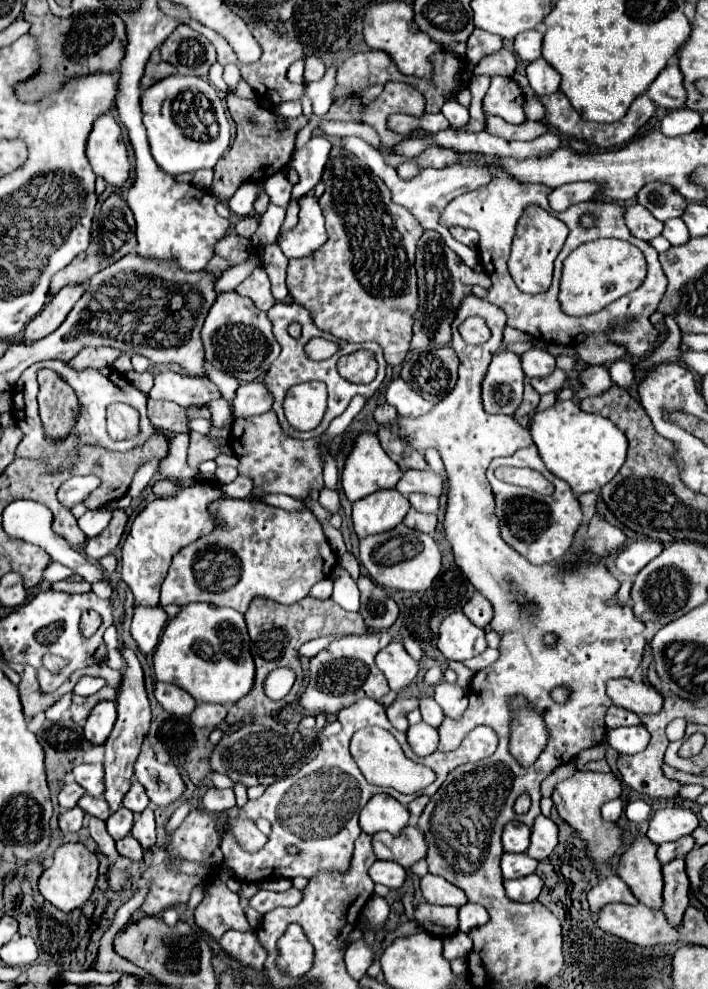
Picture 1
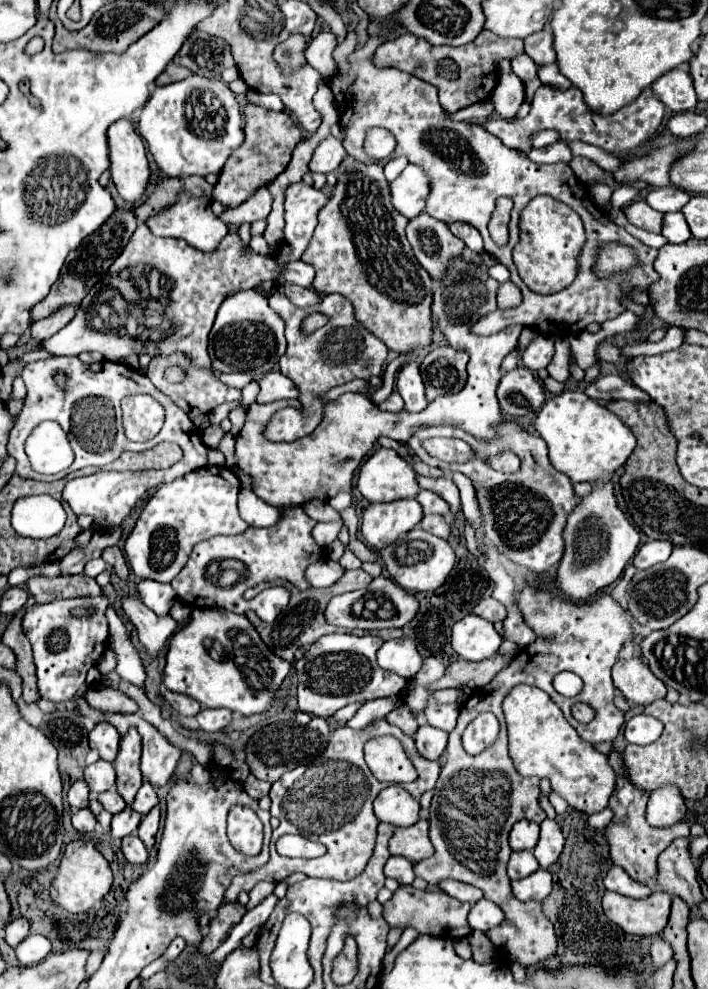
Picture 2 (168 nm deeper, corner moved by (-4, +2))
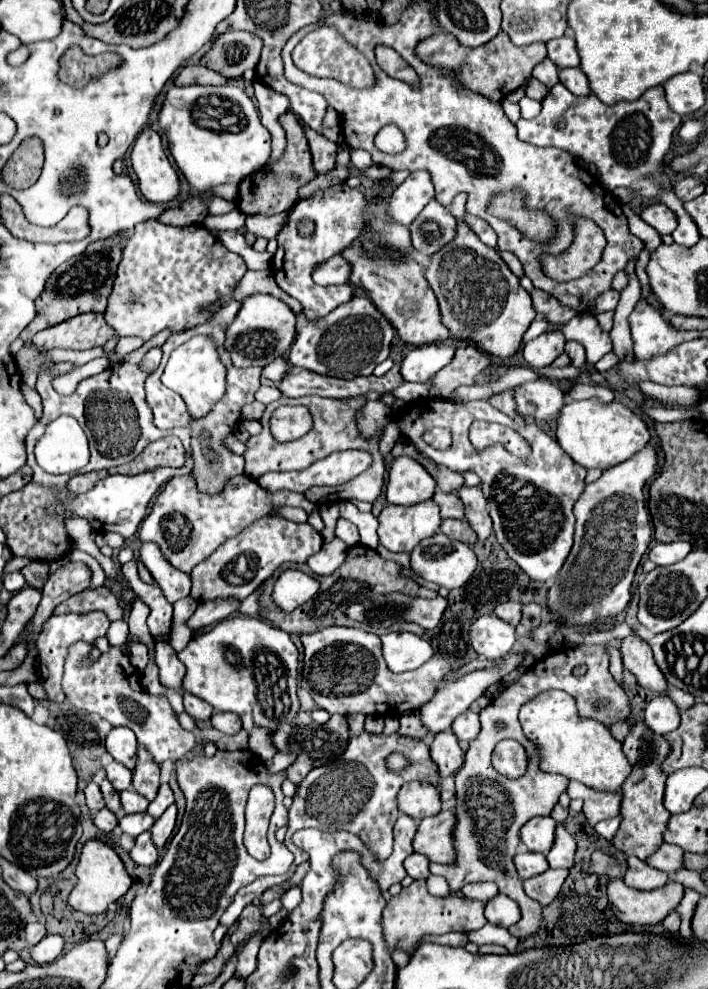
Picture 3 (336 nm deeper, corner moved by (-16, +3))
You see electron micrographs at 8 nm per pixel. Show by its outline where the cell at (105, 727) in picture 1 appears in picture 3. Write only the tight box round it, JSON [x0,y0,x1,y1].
[106,727,136,769]

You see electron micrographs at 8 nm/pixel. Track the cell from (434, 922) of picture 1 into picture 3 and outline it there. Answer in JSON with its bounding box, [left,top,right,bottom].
[382,881,486,953]

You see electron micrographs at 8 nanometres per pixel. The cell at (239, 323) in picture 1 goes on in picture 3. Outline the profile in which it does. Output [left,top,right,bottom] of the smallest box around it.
[226,295,296,367]

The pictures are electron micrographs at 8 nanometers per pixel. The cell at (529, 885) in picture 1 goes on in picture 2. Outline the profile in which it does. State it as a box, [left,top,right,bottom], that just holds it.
[512,870,552,902]

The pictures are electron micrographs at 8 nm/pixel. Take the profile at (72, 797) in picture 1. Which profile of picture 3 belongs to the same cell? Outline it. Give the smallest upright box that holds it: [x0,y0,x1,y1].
[84,783,104,813]

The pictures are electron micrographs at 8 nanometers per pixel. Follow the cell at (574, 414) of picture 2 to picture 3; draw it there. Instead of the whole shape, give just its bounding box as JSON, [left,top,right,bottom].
[556,397,650,469]

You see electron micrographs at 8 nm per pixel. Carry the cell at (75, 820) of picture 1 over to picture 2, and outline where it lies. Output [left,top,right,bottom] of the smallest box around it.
[72,808,96,832]

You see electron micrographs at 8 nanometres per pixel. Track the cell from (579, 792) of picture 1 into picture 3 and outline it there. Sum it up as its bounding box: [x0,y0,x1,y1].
[520,691,632,791]

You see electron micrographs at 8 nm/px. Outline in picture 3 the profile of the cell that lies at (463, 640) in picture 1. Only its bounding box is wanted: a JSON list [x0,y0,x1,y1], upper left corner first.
[468,613,516,659]

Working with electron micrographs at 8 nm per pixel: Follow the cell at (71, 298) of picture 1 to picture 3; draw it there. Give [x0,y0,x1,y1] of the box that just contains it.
[32,313,114,351]

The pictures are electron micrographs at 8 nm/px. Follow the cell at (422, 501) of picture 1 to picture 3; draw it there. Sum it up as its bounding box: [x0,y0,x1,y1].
[432,489,464,519]

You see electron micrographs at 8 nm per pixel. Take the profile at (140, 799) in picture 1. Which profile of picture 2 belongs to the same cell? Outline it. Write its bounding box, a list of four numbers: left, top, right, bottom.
[132,780,158,816]

